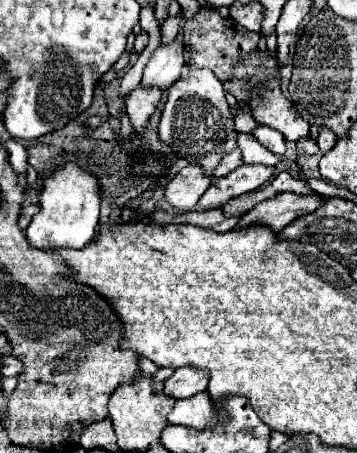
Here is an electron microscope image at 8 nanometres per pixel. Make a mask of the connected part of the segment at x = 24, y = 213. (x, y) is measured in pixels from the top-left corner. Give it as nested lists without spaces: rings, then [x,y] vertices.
[[[31,204],[31,206],[23,206],[23,208],[21,208],[21,216],[19,216],[19,228],[25,230],[27,224],[31,222],[31,218],[33,218],[37,212],[39,212],[39,206],[35,206],[35,204]]]

